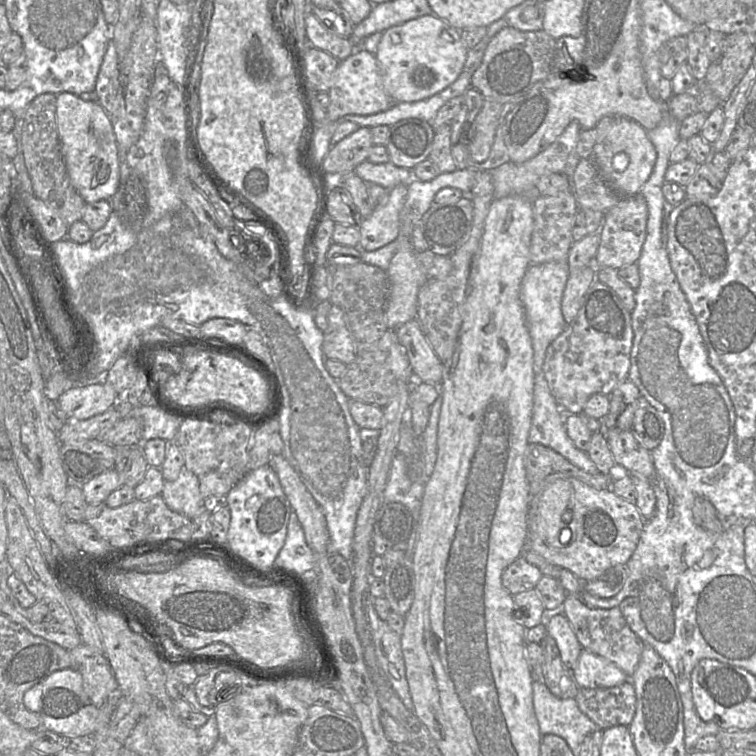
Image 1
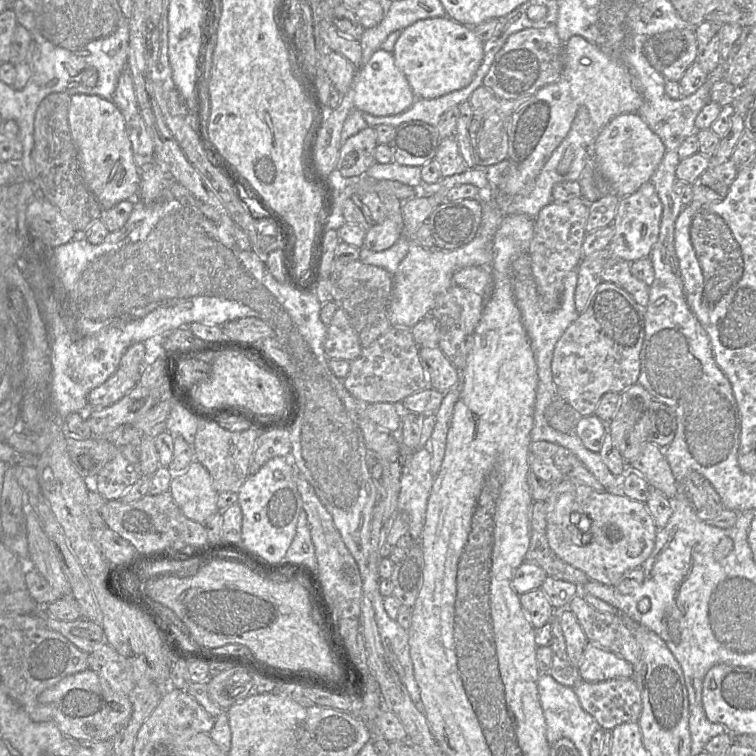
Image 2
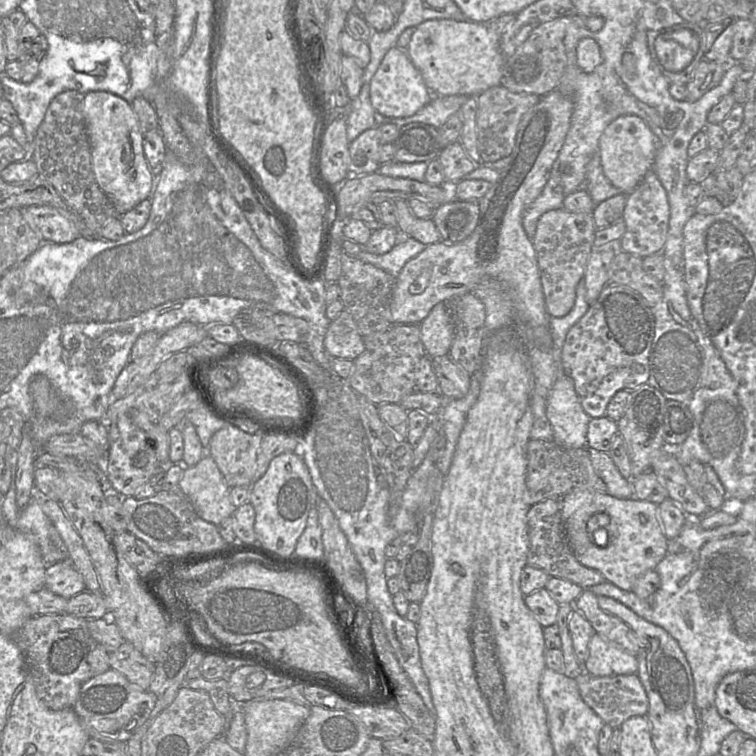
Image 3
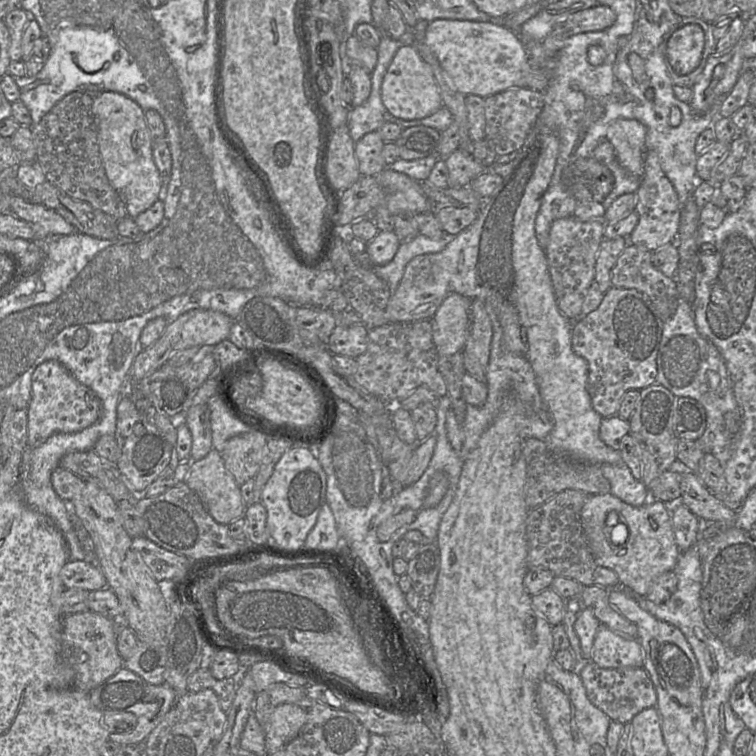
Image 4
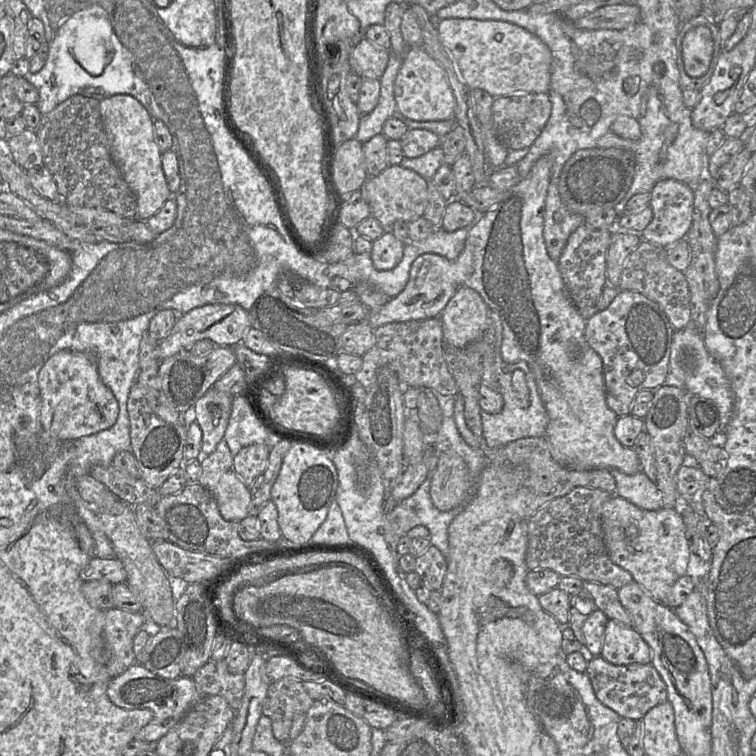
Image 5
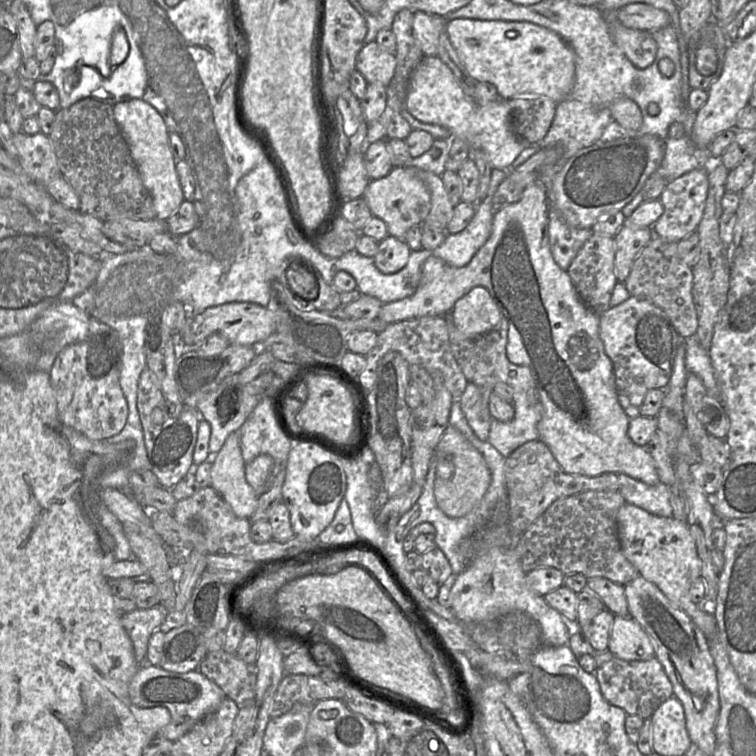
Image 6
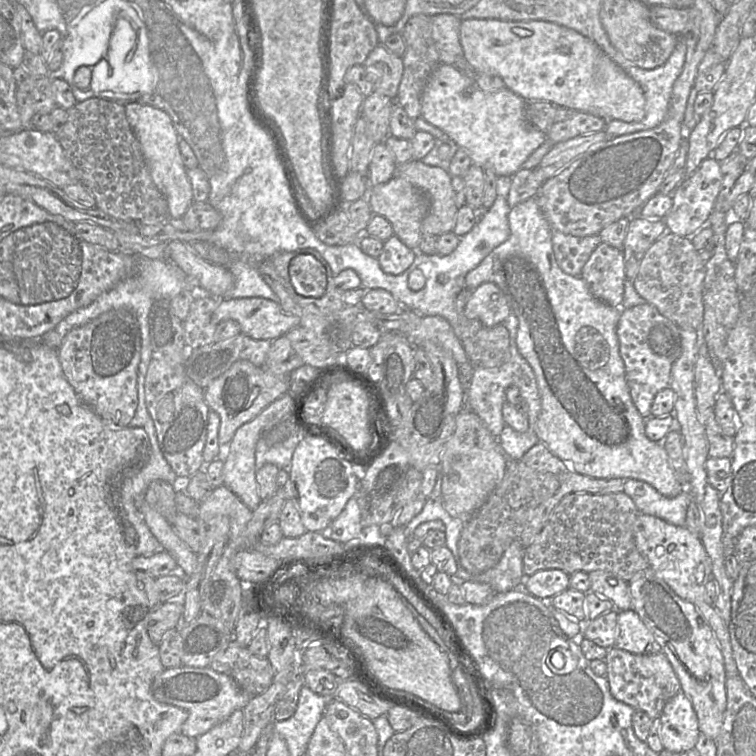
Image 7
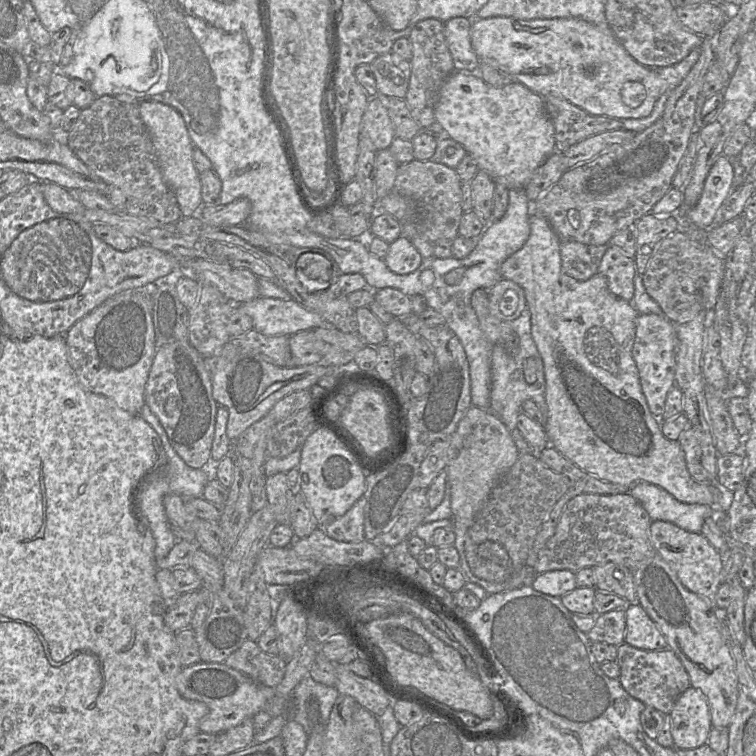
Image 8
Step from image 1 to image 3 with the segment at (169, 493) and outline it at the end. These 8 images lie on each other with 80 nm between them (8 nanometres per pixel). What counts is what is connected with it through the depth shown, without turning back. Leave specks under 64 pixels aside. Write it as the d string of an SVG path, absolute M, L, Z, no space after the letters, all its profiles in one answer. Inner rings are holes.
M208 454L185 469L177 488L188 498L200 518L216 526L236 510L230 500L231 488Z

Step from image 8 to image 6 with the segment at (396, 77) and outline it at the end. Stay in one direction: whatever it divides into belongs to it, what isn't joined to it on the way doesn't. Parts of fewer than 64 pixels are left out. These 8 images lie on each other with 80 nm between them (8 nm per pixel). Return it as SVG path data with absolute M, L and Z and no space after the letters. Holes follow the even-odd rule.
M375 41L366 43L356 58L355 69L368 83L381 83L388 86L395 74L396 56L383 49Z

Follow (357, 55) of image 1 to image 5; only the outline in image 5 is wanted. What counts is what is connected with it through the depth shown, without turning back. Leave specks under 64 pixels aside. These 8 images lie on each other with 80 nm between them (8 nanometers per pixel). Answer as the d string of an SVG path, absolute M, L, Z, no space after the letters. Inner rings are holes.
M411 46L394 81L396 110L414 121L454 120L455 100L445 70L421 47Z

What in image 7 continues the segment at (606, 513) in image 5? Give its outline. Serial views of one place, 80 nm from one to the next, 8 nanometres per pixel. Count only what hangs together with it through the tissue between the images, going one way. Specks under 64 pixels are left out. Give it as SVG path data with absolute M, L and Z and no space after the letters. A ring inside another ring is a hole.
M639 513L633 524L637 549L645 556L648 566L682 599L693 603L713 630L724 657L726 674L740 674L733 657L730 636L725 621L712 604L704 602L706 584L712 579L712 563L698 534L684 526Z

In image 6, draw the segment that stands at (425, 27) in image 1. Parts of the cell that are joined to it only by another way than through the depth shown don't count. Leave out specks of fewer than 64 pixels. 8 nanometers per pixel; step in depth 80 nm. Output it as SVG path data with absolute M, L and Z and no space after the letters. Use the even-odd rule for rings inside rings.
M448 19L445 26L468 73L479 82L493 84L500 98L548 97L558 103L567 98L575 78L575 55L570 46L554 31L529 23L502 20Z

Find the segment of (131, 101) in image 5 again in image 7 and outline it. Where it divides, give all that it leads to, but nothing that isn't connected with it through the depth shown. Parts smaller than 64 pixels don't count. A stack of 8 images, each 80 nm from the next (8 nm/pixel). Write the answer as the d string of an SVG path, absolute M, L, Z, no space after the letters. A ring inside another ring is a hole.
M128 102L124 105L126 118L137 137L151 178L165 196L169 217L182 218L194 202L192 187L188 179L179 150L179 135L170 116L163 110L140 102Z

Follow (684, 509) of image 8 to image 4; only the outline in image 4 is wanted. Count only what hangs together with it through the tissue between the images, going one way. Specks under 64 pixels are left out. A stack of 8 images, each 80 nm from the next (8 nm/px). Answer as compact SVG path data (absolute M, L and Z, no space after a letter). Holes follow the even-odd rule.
M605 463L600 469L610 483L610 494L633 506L642 506L651 499L647 486L635 479L625 465Z

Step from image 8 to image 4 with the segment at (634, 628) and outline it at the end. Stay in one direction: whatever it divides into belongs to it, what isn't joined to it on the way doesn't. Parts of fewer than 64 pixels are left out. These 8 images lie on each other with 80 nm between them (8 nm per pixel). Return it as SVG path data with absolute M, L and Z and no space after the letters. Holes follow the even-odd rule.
M600 626L591 652L590 661L600 668L638 668L643 666L644 653L638 639L627 639Z

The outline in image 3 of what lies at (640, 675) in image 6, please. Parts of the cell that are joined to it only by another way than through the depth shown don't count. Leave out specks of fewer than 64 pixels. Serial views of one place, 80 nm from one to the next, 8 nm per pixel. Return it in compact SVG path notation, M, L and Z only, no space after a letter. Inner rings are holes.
M582 668L582 673L576 678L576 681L579 687L580 695L582 699L584 700L584 702L604 721L605 724L611 726L614 729L618 729L621 726L621 724L627 719L634 716L643 716L643 715L646 715L648 712L649 700L647 697L647 693L637 674L598 677L598 676L591 675L587 673L586 671L583 671L583 668Z

